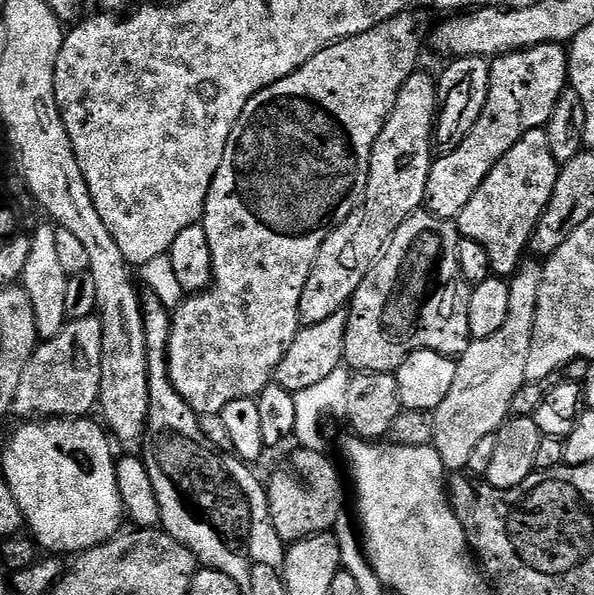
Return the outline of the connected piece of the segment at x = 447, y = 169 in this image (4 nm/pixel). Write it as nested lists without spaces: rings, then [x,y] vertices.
[[[563,44],[535,45],[529,49],[516,49],[512,53],[501,53],[499,57],[491,58],[488,98],[486,107],[482,107],[482,115],[478,115],[478,123],[474,123],[470,135],[466,135],[460,146],[447,150],[440,155],[444,157],[437,156],[432,162],[424,196],[427,212],[445,219],[459,217],[462,207],[470,203],[474,191],[482,187],[482,179],[486,179],[486,175],[496,166],[498,159],[502,159],[502,155],[506,155],[506,151],[510,151],[510,147],[514,147],[514,143],[518,143],[522,135],[547,126],[549,119],[552,118],[554,107],[567,85],[568,50]]]

